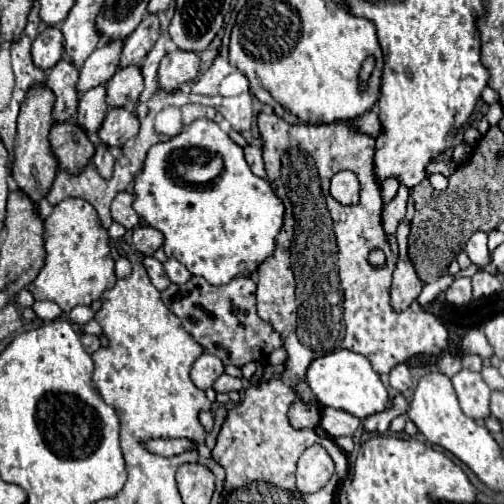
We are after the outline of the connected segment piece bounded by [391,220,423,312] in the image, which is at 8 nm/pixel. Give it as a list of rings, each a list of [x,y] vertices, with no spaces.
[[[402,220],[397,228],[396,238],[398,243],[398,262],[393,272],[393,290],[391,290],[391,304],[397,312],[409,308],[409,304],[419,296],[423,282],[415,274],[413,262],[409,260],[408,237],[410,233],[409,224]]]

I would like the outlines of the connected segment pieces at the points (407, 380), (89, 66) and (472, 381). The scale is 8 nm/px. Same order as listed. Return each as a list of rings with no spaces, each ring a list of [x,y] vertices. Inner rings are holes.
[[[397,364],[391,372],[389,372],[389,386],[401,394],[405,394],[411,388],[413,380],[411,380],[411,372],[405,364]]]
[[[109,40],[103,46],[99,46],[85,60],[85,64],[81,66],[81,72],[79,72],[79,82],[77,82],[77,92],[79,94],[109,82],[109,78],[119,68],[121,48],[123,48],[123,40]]]
[[[461,370],[455,378],[455,392],[459,396],[461,410],[465,416],[479,420],[489,416],[489,398],[491,398],[491,388],[483,382],[479,372],[471,370]]]

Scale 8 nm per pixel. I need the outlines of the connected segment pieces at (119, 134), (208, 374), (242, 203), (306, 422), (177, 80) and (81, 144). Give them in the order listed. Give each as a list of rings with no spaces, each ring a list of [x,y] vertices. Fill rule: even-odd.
[[[111,108],[99,128],[99,140],[107,146],[123,146],[139,132],[137,114],[125,108]]]
[[[203,354],[191,368],[191,380],[197,388],[207,390],[213,386],[213,382],[223,374],[223,362],[213,354]]]
[[[195,120],[191,122],[181,134],[173,136],[167,142],[159,142],[149,148],[143,170],[135,178],[135,202],[133,210],[153,228],[165,234],[163,250],[167,258],[177,258],[187,266],[193,276],[205,278],[213,286],[229,284],[229,280],[237,276],[251,276],[257,268],[275,252],[275,238],[283,228],[283,214],[285,206],[281,198],[271,190],[269,182],[255,176],[243,158],[243,148],[237,146],[221,128],[211,120]],[[183,148],[205,148],[213,154],[223,156],[223,172],[219,178],[209,182],[207,186],[193,188],[193,186],[179,186],[173,182],[173,176],[167,168],[167,158],[173,150]]]
[[[295,402],[289,410],[289,422],[293,428],[315,428],[319,424],[321,412],[315,410],[321,408],[319,402]]]
[[[175,50],[163,56],[159,64],[159,86],[165,92],[177,90],[181,84],[195,80],[199,72],[199,56],[197,52]]]
[[[75,122],[53,124],[51,148],[59,160],[59,166],[67,172],[79,172],[95,154],[95,144]]]

